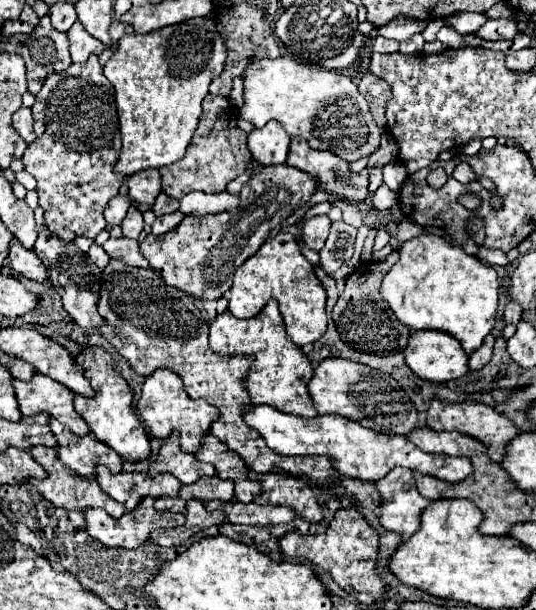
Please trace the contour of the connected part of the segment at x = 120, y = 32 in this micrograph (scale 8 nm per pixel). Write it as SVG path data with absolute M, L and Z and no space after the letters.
M113 21L111 27L109 27L109 35L111 35L113 43L117 43L119 37L123 37L125 33L131 33L131 31L133 31L133 27L131 27L131 25L125 25L125 23L121 23L121 21Z

